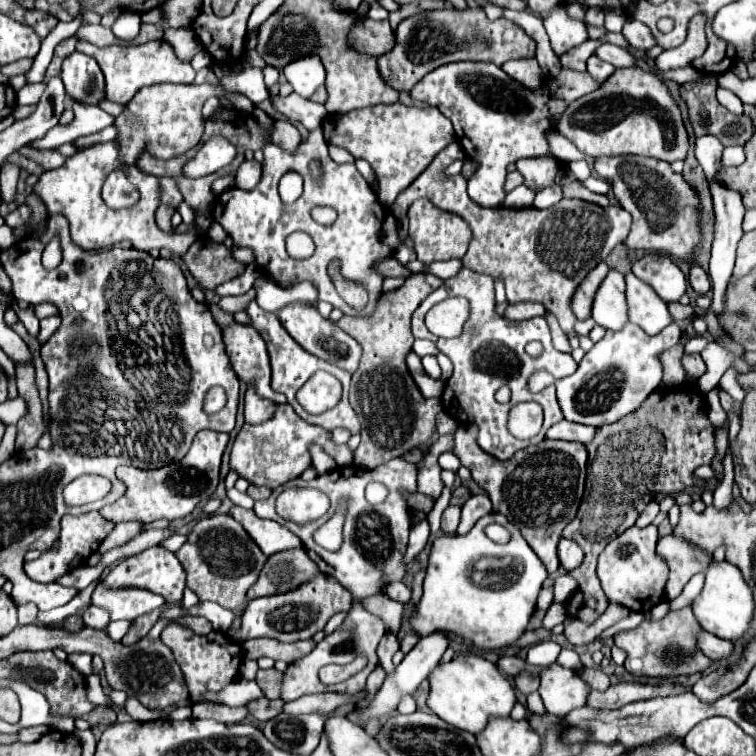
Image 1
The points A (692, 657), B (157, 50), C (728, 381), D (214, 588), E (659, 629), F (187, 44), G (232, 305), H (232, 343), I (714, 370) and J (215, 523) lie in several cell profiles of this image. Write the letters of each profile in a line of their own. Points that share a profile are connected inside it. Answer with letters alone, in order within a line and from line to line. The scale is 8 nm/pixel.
A E
B
C
D J
F
G
H
I

